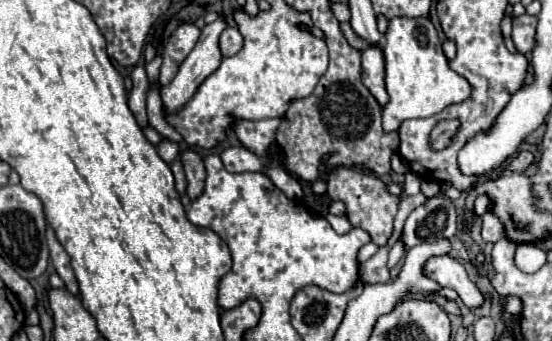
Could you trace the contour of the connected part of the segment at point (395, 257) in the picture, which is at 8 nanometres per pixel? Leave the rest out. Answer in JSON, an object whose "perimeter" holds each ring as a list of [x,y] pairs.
{"perimeter":[[[397,241],[397,243],[393,245],[393,249],[389,251],[387,267],[393,269],[393,267],[399,263],[399,259],[401,259],[403,255],[405,255],[405,245],[401,245],[401,241]]]}

